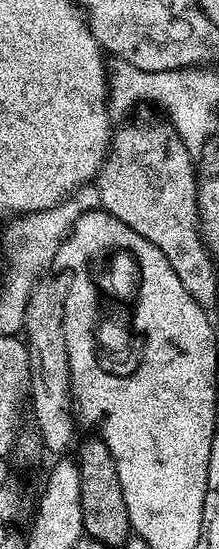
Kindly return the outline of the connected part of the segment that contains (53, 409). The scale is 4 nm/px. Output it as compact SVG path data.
M44 275L36 282L29 294L29 306L25 306L25 322L21 333L27 345L31 371L29 406L33 408L37 424L35 426L48 453L65 451L74 442L75 428L77 429L76 421L69 411L72 407L71 367L69 350L65 346L65 302L73 296L71 276L50 275Z

